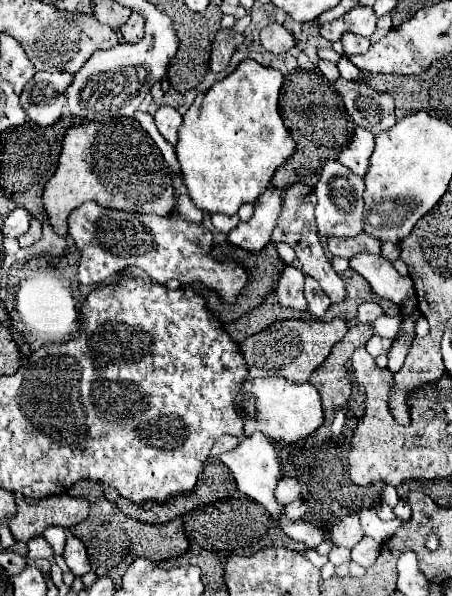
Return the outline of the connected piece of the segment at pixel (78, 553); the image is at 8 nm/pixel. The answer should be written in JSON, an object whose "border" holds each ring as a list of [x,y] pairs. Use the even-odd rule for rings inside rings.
{"border":[[[69,536],[69,538],[67,538],[63,558],[65,558],[67,566],[71,568],[71,572],[73,572],[75,576],[83,576],[83,574],[87,574],[87,572],[91,570],[89,554],[87,554],[83,542],[79,542],[79,538],[75,538],[75,536]]]}

